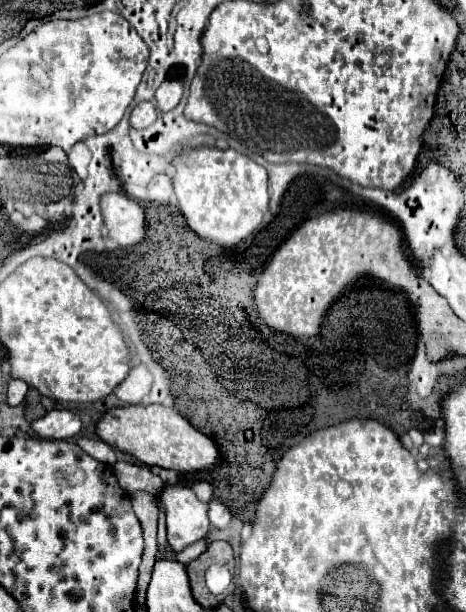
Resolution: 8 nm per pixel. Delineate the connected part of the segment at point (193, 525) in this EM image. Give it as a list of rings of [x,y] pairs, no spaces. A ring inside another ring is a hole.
[[[164,486],[158,494],[166,512],[168,544],[174,552],[202,540],[208,532],[206,504],[198,500],[190,486]]]

